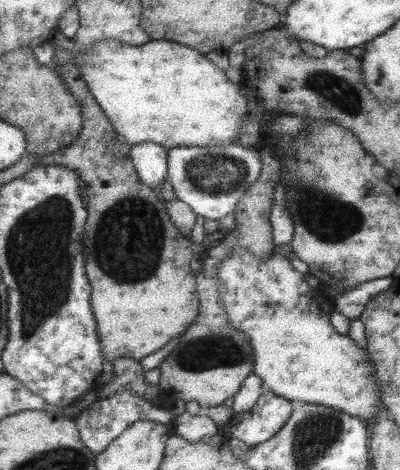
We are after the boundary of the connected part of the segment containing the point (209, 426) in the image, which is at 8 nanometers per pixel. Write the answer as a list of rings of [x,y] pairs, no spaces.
[[[184,411],[175,416],[172,423],[174,424],[174,432],[179,437],[188,442],[200,441],[206,437],[212,437],[218,433],[218,425],[216,425],[205,412],[202,411],[197,415],[190,415]]]

